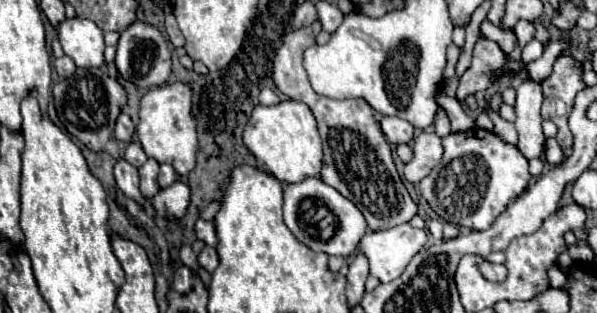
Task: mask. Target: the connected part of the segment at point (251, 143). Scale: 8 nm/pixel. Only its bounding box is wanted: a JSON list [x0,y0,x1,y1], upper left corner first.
[244,100,322,182]

